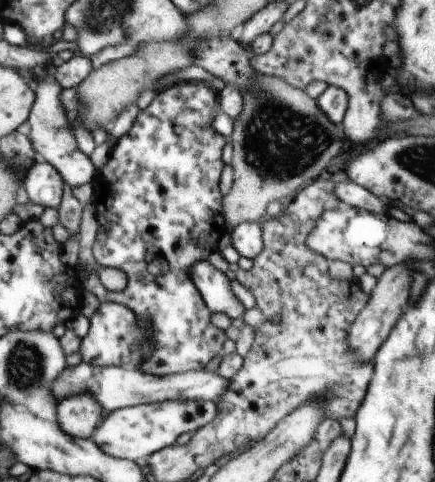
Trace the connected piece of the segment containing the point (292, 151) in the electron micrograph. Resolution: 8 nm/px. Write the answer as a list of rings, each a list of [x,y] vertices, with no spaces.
[[[260,73],[255,75],[257,84],[241,94],[242,112],[233,120],[233,129],[229,136],[233,179],[230,190],[222,197],[222,214],[225,220],[222,231],[228,234],[243,222],[260,224],[268,202],[279,200],[284,204],[286,196],[290,198],[294,190],[316,178],[318,172],[328,164],[330,158],[338,154],[340,146],[344,144],[345,136],[341,125],[331,123],[317,107],[315,99],[308,97],[303,90],[291,87],[284,79]]]

